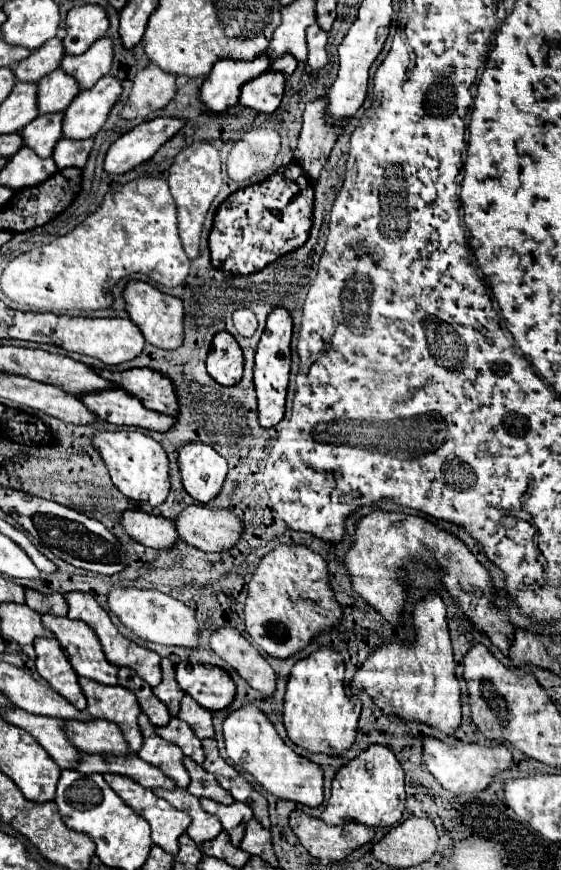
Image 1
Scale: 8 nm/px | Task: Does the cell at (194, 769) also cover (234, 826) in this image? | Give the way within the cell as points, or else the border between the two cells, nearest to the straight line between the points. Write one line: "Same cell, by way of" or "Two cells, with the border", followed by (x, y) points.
Two cells, with the border (200, 799), (213, 799), (214, 801), (221, 803), (222, 805), (232, 805), (232, 803), (234, 803), (235, 800)

